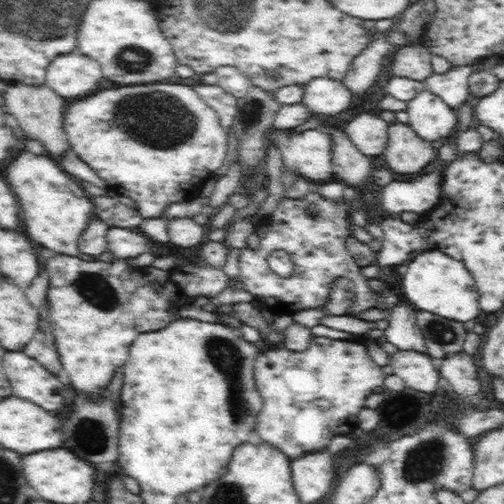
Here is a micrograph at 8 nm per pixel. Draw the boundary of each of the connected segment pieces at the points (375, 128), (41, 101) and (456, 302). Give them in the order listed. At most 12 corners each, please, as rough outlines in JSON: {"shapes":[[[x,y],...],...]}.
{"shapes":[[[360,114],[343,131],[364,156],[378,162],[386,121]],[[10,82],[1,93],[28,138],[59,157],[66,102],[48,85]],[[435,249],[407,262],[416,308],[464,322],[483,314],[464,263]]]}

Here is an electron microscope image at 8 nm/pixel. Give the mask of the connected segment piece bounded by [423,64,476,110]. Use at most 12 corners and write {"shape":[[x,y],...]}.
{"shape":[[449,64],[423,81],[455,110],[468,96],[468,65]]}

